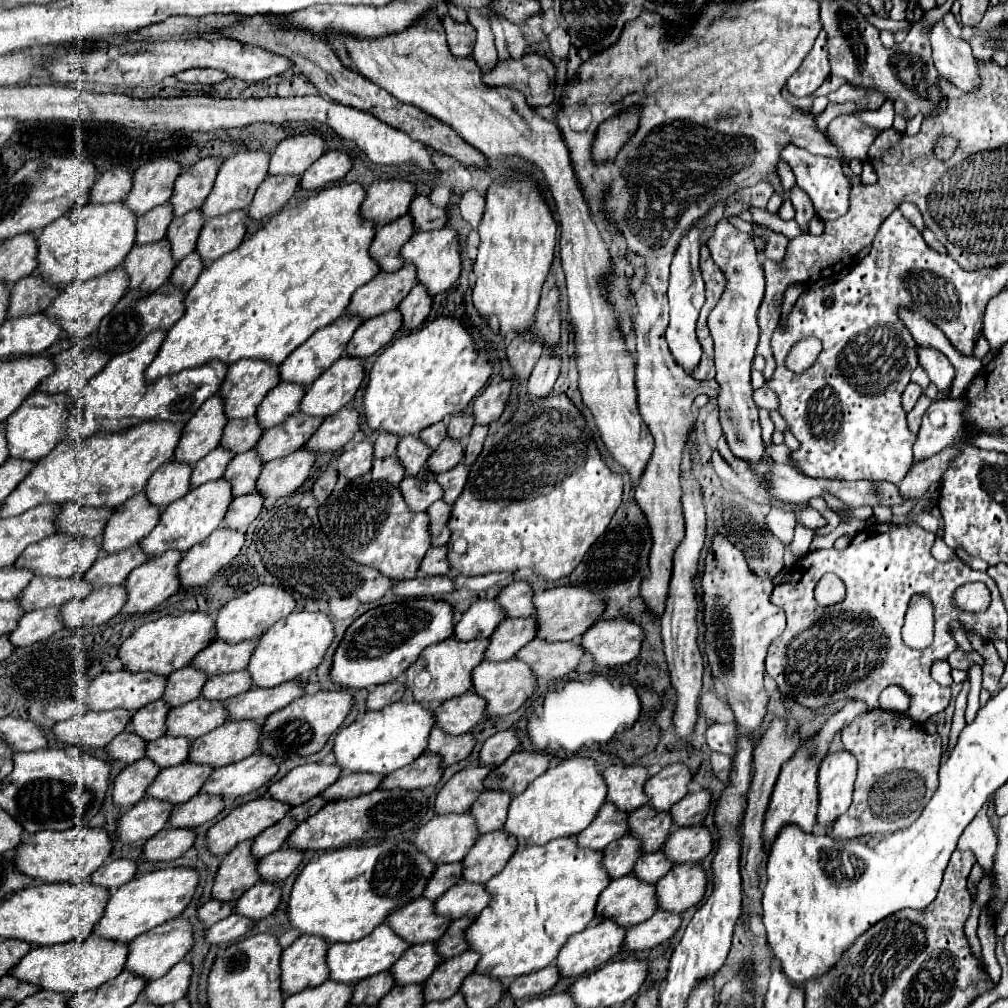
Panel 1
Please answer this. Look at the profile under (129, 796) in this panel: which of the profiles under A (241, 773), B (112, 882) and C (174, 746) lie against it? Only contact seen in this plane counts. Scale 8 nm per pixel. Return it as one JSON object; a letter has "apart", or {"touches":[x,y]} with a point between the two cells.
{"A":"apart","B":"apart","C":{"touches":[153,762]}}

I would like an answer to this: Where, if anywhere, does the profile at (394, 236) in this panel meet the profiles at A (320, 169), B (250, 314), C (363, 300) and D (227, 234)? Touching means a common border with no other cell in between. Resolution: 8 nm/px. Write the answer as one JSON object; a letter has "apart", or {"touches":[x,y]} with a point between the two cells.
{"A":"apart","B":{"touches":[369,253]},"C":{"touches":[392,272]},"D":"apart"}

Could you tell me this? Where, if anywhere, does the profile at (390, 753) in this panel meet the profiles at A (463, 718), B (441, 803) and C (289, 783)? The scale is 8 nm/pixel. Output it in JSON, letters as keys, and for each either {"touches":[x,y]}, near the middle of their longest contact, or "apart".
{"A":{"touches":[433,718]},"B":"apart","C":{"touches":[338,766]}}

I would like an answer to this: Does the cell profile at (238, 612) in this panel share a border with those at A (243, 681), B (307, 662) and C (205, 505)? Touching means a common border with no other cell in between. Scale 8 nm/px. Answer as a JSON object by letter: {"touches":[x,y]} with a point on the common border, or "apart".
{"A":"apart","B":{"touches":[276,622]},"C":"apart"}

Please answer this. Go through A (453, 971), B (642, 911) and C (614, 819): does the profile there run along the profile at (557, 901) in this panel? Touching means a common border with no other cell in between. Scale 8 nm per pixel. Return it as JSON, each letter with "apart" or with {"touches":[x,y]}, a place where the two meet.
{"A":{"touches":[478,955]},"B":{"touches":[598,898]},"C":{"touches":[585,847]}}

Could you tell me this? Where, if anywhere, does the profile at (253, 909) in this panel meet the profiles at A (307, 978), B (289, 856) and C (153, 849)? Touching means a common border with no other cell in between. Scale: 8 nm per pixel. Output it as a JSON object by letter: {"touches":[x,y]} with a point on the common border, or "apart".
{"A":"apart","B":{"touches":[270,882]},"C":"apart"}

